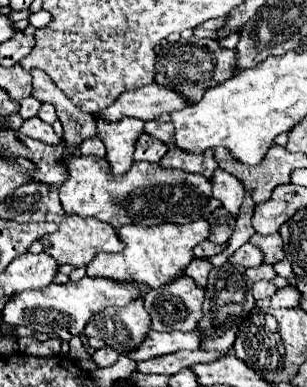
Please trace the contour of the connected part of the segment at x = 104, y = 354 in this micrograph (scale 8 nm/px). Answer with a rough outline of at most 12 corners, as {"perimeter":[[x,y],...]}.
{"perimeter":[[101,347],[93,353],[99,367],[109,367],[119,353],[111,347]]}

